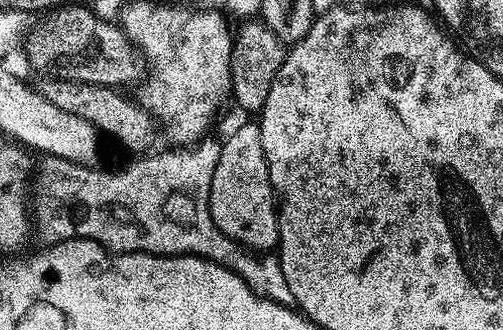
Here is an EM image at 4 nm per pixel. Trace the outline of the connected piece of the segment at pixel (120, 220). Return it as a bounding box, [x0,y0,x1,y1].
[34,139,294,305]

